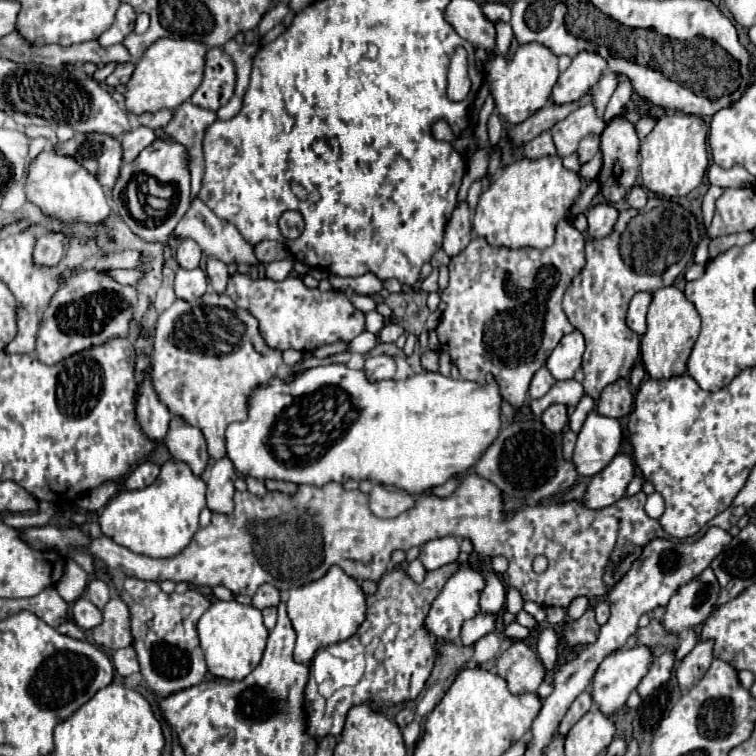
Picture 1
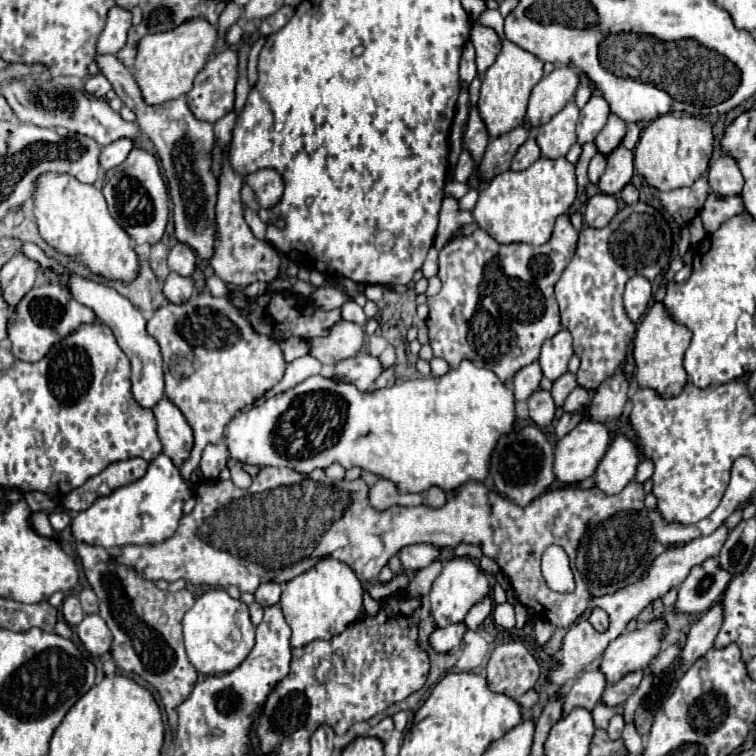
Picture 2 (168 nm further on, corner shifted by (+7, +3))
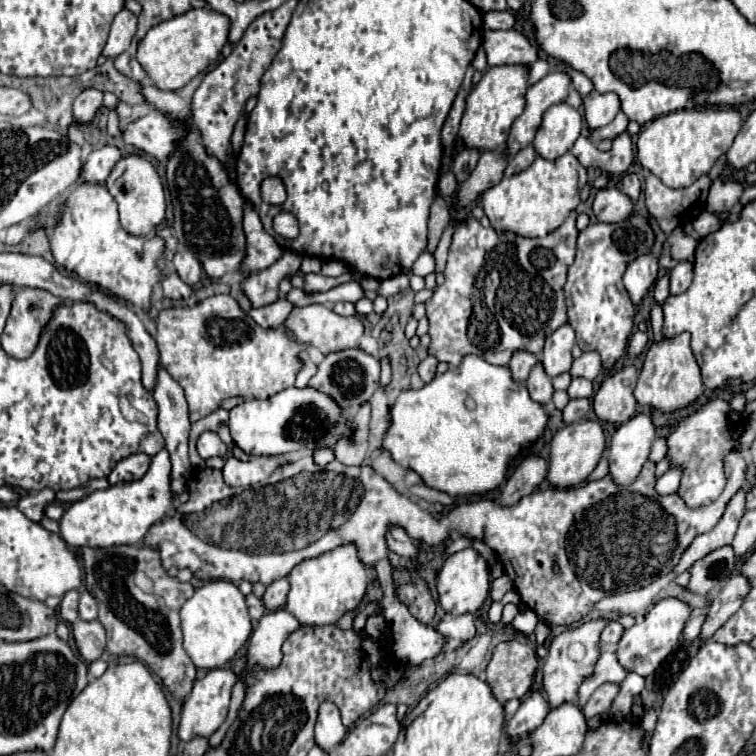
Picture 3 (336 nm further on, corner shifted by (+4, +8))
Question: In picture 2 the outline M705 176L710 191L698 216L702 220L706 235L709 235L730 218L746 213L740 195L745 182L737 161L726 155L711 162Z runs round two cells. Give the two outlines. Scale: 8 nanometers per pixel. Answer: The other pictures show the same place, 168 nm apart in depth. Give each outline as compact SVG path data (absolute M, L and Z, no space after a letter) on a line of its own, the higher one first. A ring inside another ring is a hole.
M721 156L710 163L705 176L710 191L719 196L731 197L740 195L744 187L743 175L739 171L737 161L730 156Z
M708 191L700 216L706 235L713 234L730 218L746 213L741 195L724 197Z

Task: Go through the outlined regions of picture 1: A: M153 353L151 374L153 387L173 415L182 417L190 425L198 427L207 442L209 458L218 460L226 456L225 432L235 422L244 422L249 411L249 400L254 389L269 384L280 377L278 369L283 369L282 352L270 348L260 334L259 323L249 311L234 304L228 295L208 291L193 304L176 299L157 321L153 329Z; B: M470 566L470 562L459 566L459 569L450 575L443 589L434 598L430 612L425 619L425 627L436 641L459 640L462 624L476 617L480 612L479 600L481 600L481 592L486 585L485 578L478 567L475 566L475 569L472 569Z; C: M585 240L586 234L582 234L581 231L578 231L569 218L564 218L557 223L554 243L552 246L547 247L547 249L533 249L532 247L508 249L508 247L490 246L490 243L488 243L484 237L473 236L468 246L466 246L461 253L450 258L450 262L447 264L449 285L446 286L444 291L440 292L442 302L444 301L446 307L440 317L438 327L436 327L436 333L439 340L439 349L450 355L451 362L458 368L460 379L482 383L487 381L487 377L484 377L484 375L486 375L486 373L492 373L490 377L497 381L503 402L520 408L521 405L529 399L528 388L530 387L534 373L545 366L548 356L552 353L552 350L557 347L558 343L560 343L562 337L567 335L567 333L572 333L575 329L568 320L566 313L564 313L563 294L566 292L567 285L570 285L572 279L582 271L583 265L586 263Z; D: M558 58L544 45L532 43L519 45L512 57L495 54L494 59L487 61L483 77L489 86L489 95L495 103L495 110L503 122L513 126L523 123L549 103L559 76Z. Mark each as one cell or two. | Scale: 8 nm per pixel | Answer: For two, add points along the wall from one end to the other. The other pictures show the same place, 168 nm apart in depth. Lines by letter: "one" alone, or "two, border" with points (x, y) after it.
A: one
B: one
C: one
D: one

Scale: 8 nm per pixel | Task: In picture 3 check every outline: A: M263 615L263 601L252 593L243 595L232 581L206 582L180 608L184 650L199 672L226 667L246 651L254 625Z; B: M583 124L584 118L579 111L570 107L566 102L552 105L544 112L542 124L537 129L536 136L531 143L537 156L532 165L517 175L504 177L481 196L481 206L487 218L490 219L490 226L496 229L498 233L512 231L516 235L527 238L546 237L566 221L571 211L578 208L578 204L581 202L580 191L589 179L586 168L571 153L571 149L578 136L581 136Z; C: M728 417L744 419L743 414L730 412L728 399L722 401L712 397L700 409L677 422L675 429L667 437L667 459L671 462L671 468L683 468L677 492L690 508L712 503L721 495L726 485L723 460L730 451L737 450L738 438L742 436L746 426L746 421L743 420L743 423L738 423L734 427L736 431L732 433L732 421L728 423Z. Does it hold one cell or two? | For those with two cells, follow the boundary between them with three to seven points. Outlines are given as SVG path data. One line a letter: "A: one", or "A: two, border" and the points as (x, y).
A: two, border (245, 596), (245, 604), (250, 619), (254, 623)
B: two, border (570, 152), (564, 152), (553, 160), (537, 156)
C: one

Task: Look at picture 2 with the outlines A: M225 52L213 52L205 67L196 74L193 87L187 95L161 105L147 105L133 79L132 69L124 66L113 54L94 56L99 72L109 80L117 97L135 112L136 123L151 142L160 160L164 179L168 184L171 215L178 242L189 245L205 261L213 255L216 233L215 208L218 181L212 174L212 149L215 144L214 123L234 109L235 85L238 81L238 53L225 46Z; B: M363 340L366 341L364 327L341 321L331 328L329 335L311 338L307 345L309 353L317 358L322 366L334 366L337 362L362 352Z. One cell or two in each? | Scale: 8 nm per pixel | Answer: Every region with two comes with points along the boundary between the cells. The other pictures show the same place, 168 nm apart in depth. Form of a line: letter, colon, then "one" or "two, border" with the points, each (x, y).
A: two, border (186, 95), (185, 99), (188, 108), (200, 120), (208, 121), (212, 124)
B: one

